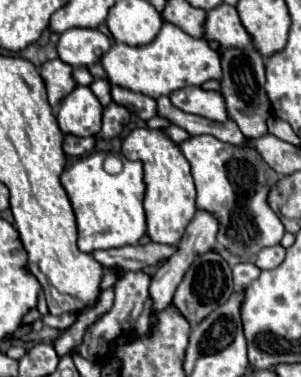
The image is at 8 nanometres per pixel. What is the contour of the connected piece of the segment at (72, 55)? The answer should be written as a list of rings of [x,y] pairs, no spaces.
[[[70,28],[58,40],[58,56],[72,68],[88,68],[110,50],[110,40],[100,30]]]

